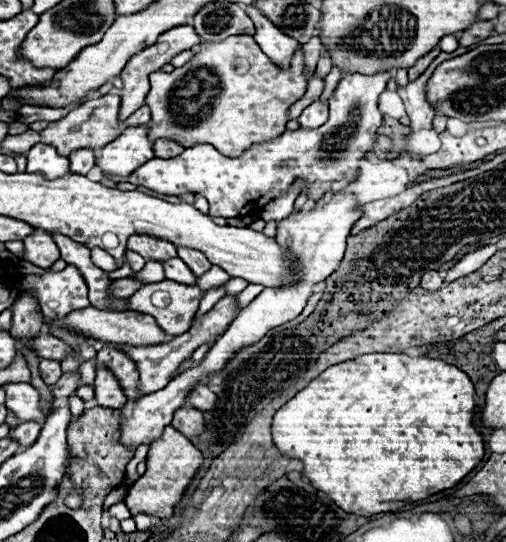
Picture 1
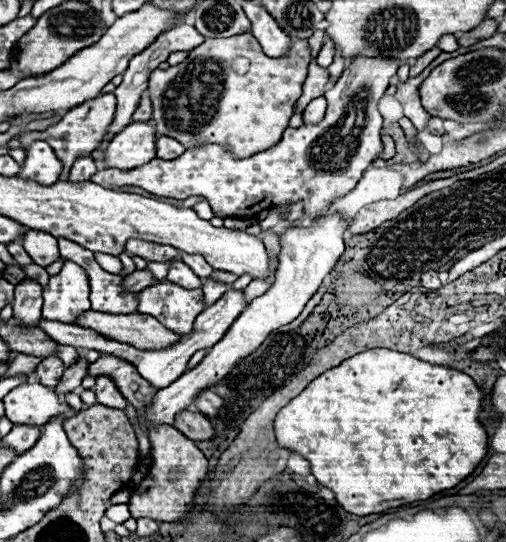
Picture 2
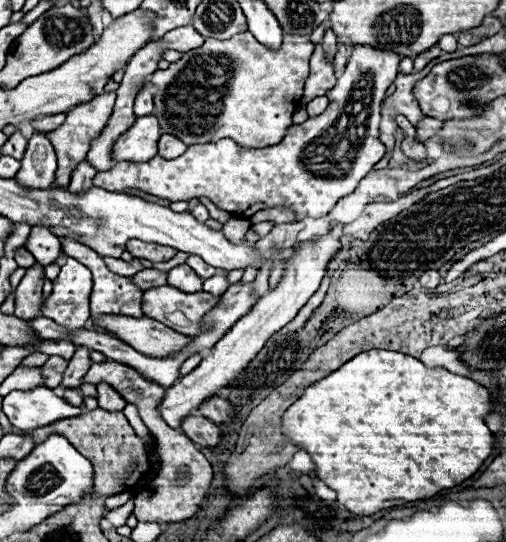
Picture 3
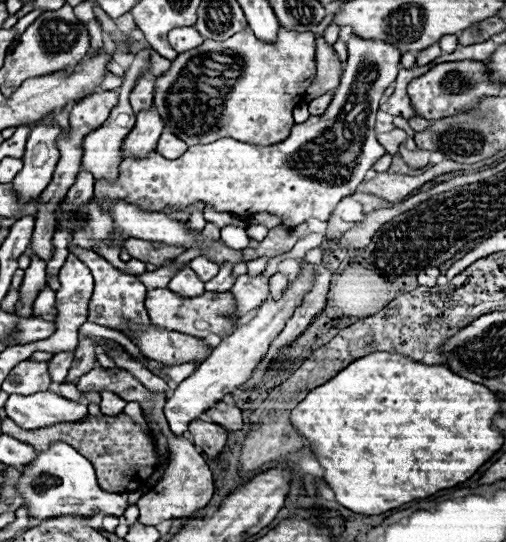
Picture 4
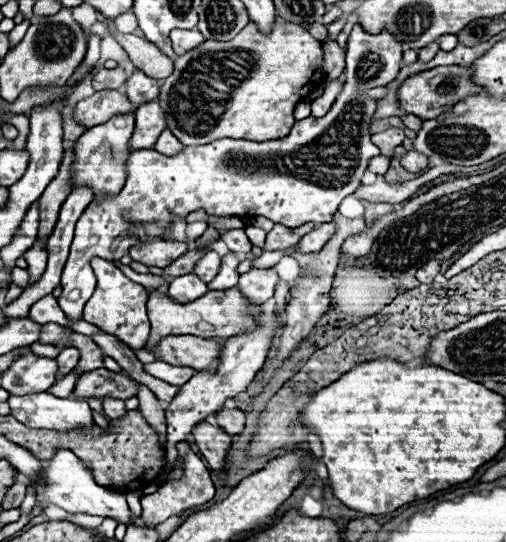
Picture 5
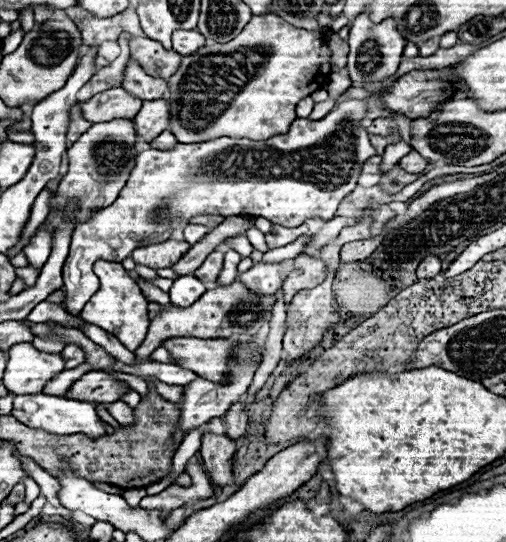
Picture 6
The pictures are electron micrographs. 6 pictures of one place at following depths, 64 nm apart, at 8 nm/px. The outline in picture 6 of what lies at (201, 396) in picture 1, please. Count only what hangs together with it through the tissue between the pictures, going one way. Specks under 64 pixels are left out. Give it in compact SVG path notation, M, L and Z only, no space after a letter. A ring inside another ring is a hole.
M228 410L228 412L222 416L222 420L226 422L226 426L228 426L228 428L226 428L226 434L228 434L232 440L244 436L246 426L248 426L248 416L246 416L246 412L232 412L232 410Z

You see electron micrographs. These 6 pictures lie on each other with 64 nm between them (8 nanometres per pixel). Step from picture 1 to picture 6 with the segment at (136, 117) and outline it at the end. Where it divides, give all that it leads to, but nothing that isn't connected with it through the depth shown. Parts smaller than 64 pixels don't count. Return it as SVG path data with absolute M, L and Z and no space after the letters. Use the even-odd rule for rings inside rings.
M132 58L126 66L124 72L124 80L122 86L126 92L130 92L132 96L140 98L140 100L156 100L162 98L164 88L168 88L168 82L162 78L152 78L148 76Z

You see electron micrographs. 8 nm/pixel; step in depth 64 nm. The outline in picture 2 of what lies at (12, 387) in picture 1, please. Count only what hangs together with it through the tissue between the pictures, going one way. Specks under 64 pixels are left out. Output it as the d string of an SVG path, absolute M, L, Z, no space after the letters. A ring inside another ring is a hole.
M20 384L12 388L2 402L6 408L6 418L14 424L44 426L58 414L70 412L70 408L60 404L58 396L42 384Z

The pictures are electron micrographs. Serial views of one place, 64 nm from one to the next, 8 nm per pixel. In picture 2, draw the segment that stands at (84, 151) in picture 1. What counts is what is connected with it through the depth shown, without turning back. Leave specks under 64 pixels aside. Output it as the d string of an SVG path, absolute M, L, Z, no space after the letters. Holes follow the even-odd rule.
M90 154L76 158L76 162L70 168L70 180L88 180L96 172L96 162Z

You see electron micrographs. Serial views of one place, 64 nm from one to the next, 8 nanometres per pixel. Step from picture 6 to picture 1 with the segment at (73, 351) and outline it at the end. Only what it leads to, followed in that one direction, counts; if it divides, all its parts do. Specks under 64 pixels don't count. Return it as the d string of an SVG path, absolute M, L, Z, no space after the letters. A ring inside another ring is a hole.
M42 360L40 362L40 372L42 372L42 380L52 386L60 376L62 376L62 370L60 370L60 362L56 360Z

